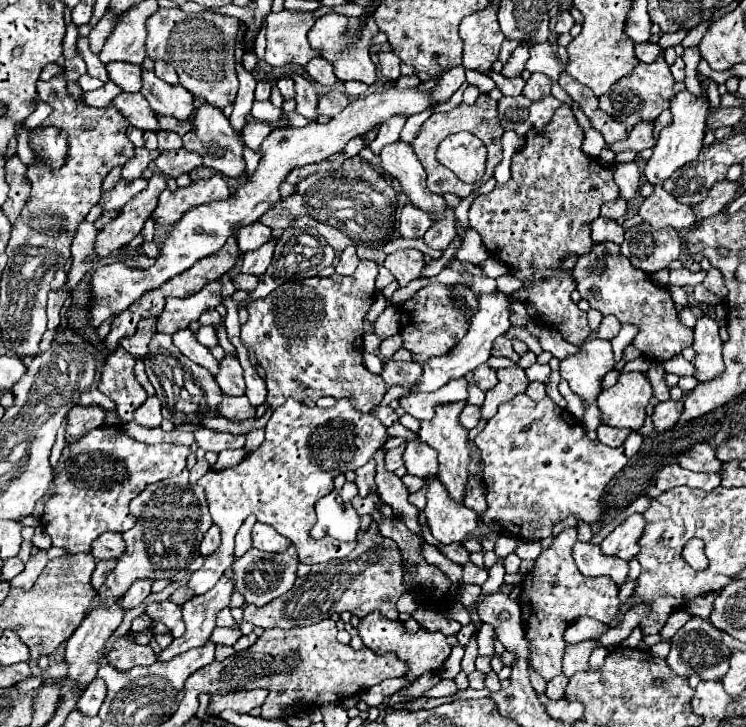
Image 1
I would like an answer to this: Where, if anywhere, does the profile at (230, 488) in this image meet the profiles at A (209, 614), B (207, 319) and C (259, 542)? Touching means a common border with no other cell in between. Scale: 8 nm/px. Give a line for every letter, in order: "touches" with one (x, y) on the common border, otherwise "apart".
A: touches (210, 588)
B: apart
C: touches (276, 530)

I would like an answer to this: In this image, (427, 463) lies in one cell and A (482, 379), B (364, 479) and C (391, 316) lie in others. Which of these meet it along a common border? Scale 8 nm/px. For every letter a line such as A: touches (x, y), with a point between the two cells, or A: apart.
A: apart
B: apart
C: apart

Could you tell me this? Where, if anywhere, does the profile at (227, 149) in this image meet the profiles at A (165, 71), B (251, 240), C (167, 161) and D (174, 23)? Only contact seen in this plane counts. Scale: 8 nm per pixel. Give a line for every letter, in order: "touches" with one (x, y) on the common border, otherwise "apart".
A: apart
B: apart
C: touches (195, 151)
D: touches (213, 105)

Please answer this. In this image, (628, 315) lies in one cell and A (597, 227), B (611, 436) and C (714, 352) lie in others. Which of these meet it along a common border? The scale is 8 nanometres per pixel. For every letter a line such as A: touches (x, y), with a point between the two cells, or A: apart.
A: touches (608, 241)
B: apart
C: touches (693, 337)

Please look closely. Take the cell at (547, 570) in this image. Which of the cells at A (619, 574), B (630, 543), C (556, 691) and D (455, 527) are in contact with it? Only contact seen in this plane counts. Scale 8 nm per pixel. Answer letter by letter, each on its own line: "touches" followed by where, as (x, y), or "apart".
A: touches (590, 575)
B: apart
C: touches (554, 676)
D: apart

